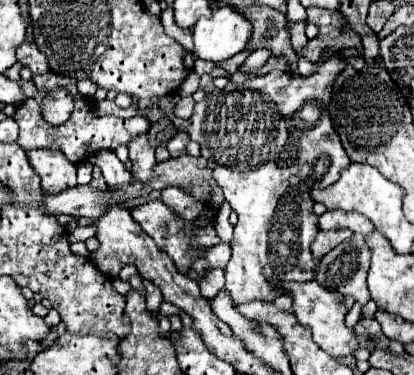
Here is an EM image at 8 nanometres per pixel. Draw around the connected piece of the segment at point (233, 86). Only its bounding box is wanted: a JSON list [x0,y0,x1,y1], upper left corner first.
[175,55,351,305]

